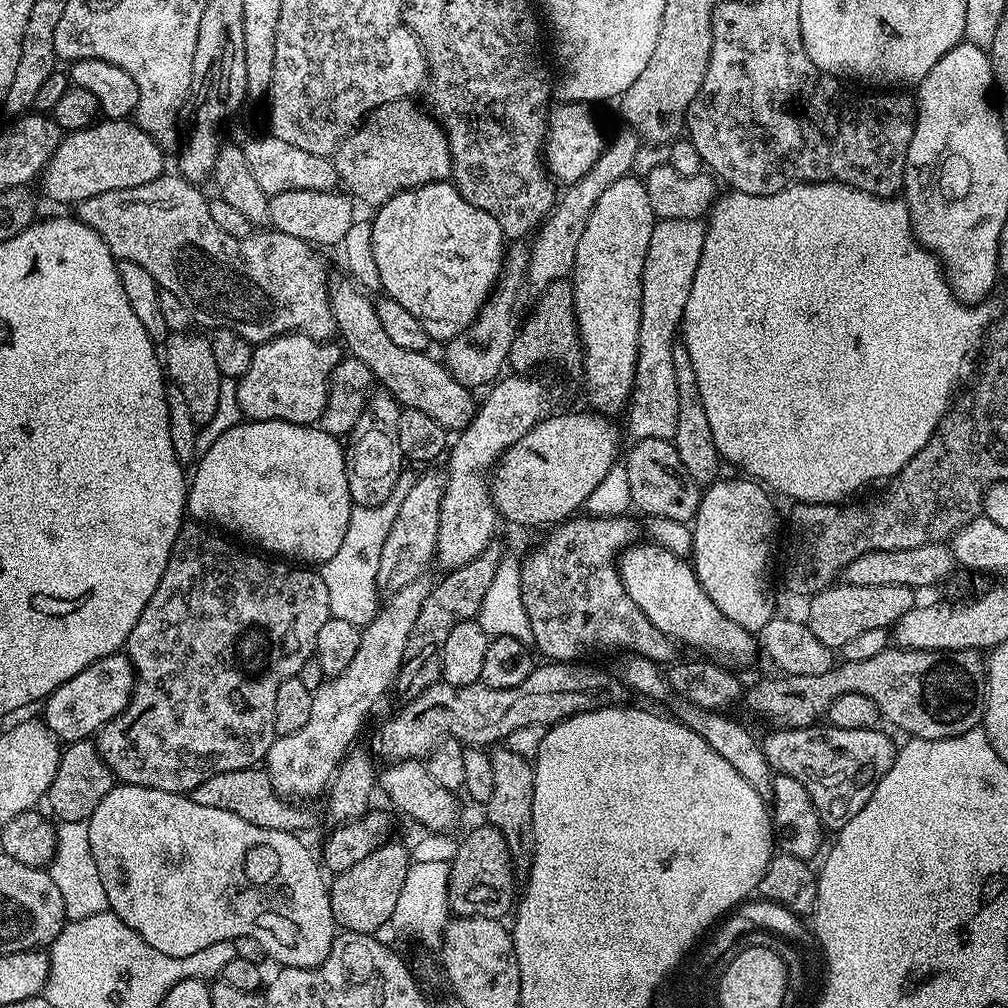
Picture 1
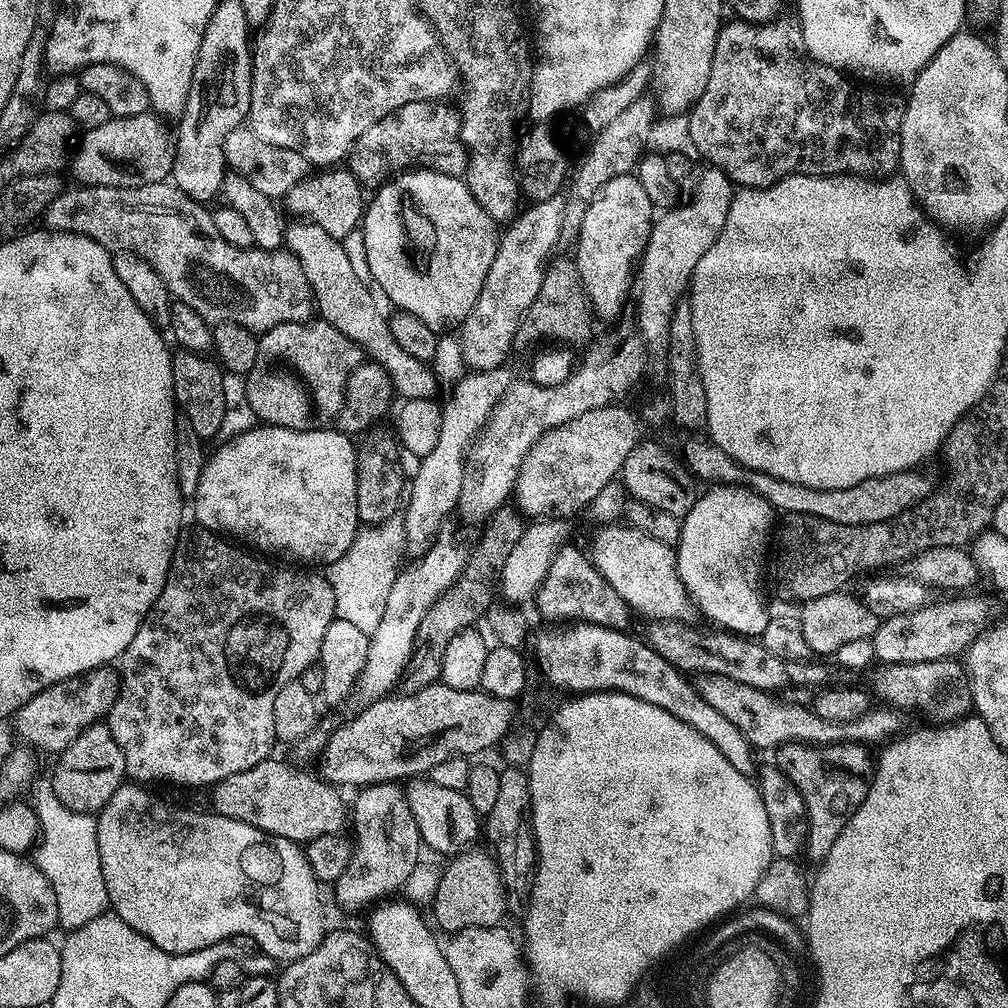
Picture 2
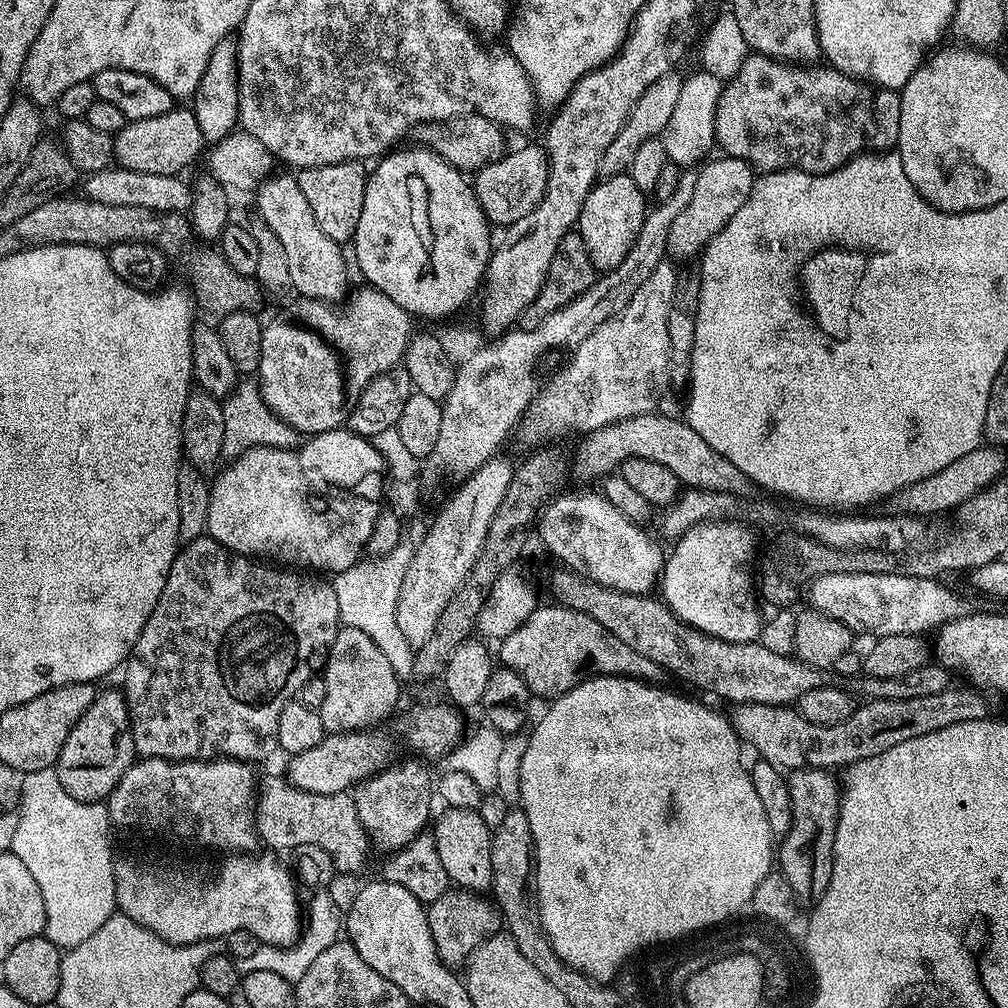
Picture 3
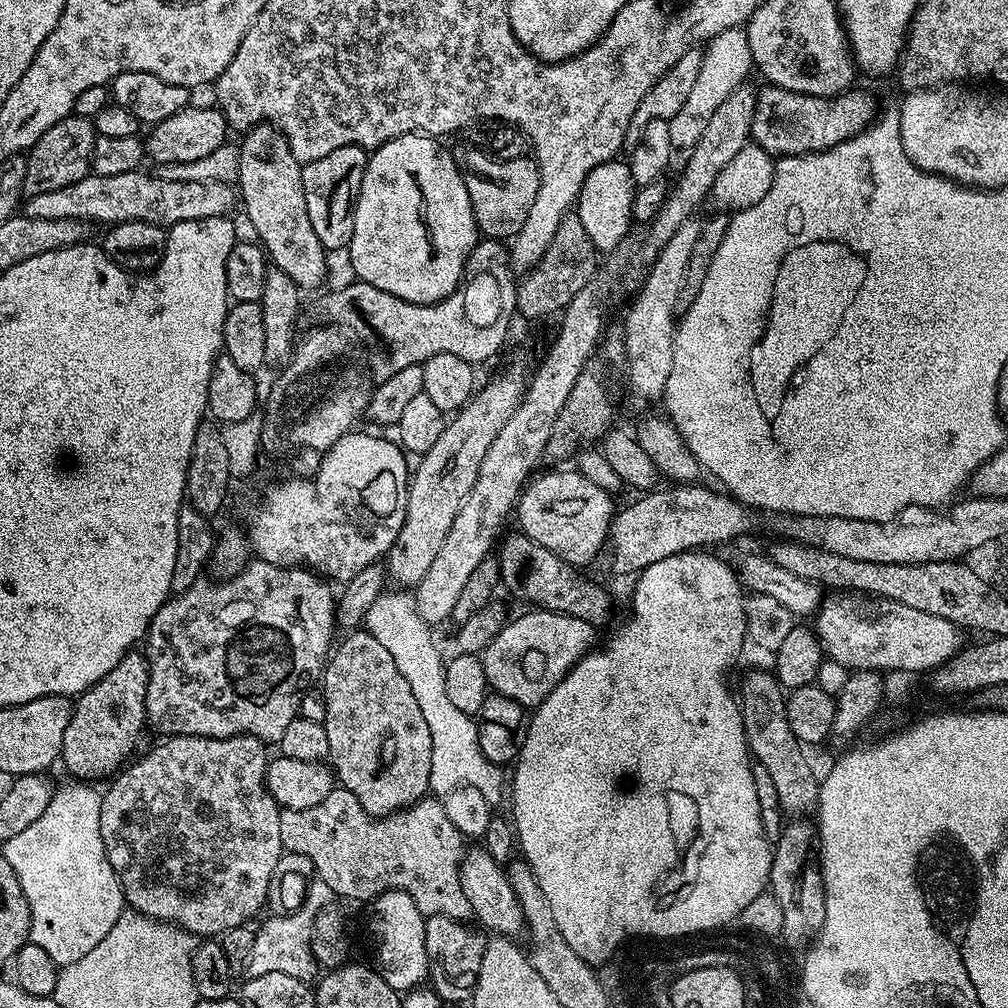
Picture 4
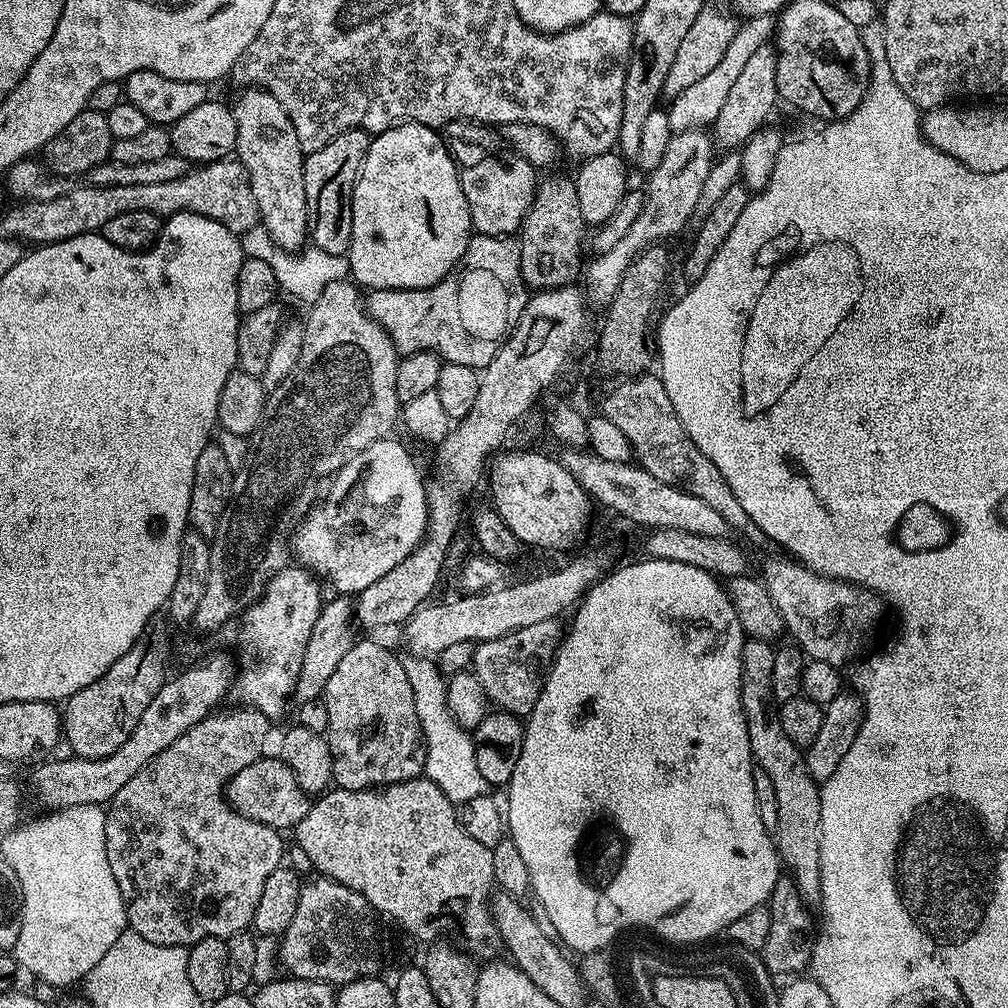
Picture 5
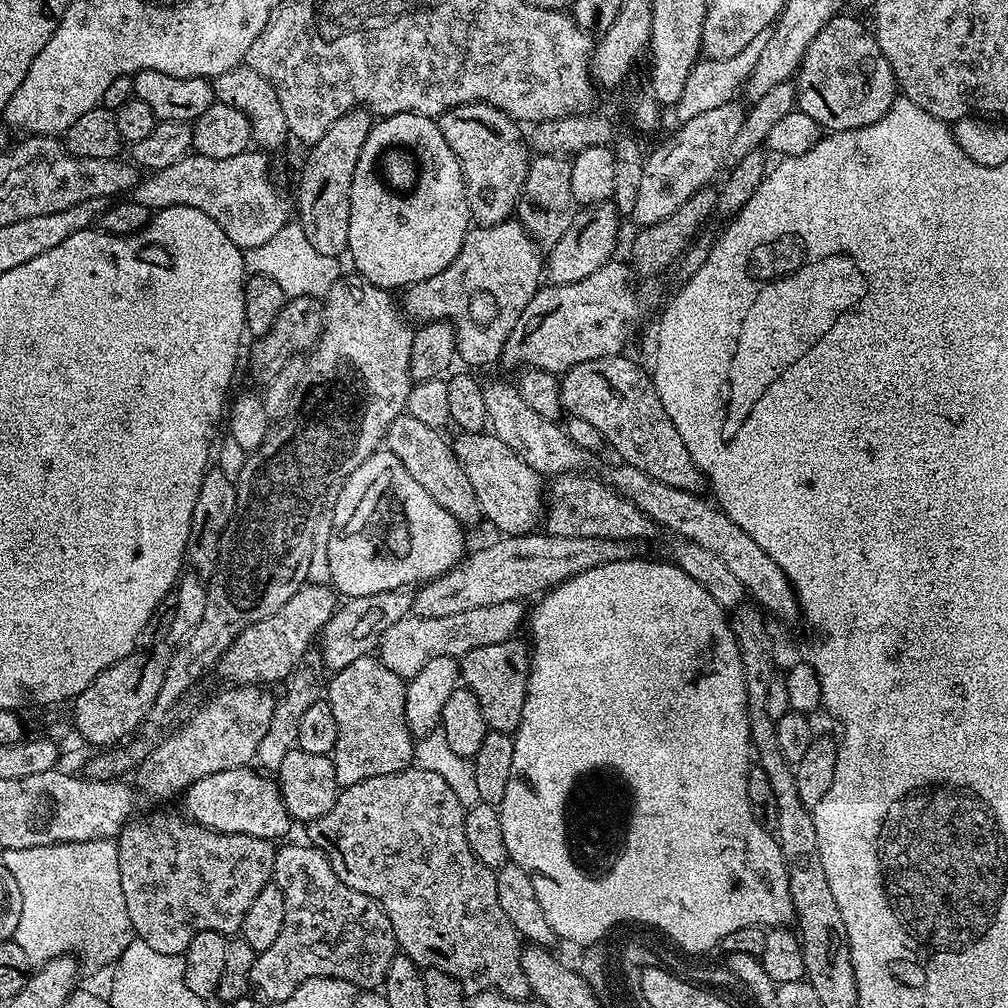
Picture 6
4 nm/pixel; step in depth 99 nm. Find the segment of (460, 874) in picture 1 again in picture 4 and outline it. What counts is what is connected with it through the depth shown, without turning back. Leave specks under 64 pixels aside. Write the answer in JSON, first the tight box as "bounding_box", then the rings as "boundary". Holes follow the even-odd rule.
{"bounding_box":[425,916,489,1006],"boundary":[[[430,916],[425,922],[425,946],[429,958],[427,979],[448,1006],[460,1004],[463,1000],[464,1003],[471,1001],[478,970],[482,970],[482,954],[486,954],[489,937],[479,927],[472,926],[471,923],[445,916]]]}

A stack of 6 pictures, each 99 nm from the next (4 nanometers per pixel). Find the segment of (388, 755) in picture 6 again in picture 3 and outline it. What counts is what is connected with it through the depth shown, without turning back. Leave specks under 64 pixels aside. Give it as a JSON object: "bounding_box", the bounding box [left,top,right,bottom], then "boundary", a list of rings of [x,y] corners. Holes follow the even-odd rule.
{"bounding_box":[318,627,434,854],"boundary":[[[341,627],[328,651],[328,660],[324,663],[322,675],[326,682],[326,698],[322,698],[322,706],[318,711],[325,733],[375,729],[400,704],[401,677],[394,666],[390,666],[386,654],[382,654],[382,650],[378,650],[377,644],[366,634],[362,634],[362,630]],[[419,759],[404,760],[400,765],[383,768],[377,776],[371,776],[369,780],[364,780],[357,784],[351,793],[352,801],[356,804],[358,818],[362,826],[368,831],[371,843],[376,844],[384,851],[384,854],[399,852],[405,848],[415,836],[421,835],[428,824],[428,815],[432,812],[432,796],[434,800],[434,776],[428,773],[429,765]]]}

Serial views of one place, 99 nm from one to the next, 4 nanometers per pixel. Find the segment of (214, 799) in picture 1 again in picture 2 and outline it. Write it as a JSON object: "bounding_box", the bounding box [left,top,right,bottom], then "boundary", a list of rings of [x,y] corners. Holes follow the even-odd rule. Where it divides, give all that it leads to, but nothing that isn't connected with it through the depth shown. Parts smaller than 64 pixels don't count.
{"bounding_box":[214,759,350,842],"boundary":[[[276,759],[263,760],[258,762],[258,766],[250,766],[250,770],[242,770],[238,774],[230,774],[230,778],[219,780],[214,785],[215,811],[278,838],[297,842],[343,833],[344,820],[346,824],[350,812],[346,800],[344,804],[343,798],[339,796],[341,793],[319,775],[311,776],[284,760]]]}

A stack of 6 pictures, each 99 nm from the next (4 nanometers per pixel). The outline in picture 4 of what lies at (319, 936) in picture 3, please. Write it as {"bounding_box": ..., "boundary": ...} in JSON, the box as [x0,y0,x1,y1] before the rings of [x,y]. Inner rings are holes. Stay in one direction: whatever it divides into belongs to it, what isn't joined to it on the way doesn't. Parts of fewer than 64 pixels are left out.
{"bounding_box":[244,877,336,981],"boundary":[[[313,877],[308,883],[307,898],[304,899],[304,904],[299,911],[286,916],[269,915],[265,917],[267,919],[262,926],[256,928],[253,951],[244,967],[245,975],[257,977],[268,973],[282,973],[299,980],[313,981],[318,972],[318,965],[311,952],[312,929],[320,913],[329,909],[335,900],[336,897],[330,886],[320,877]]]}

